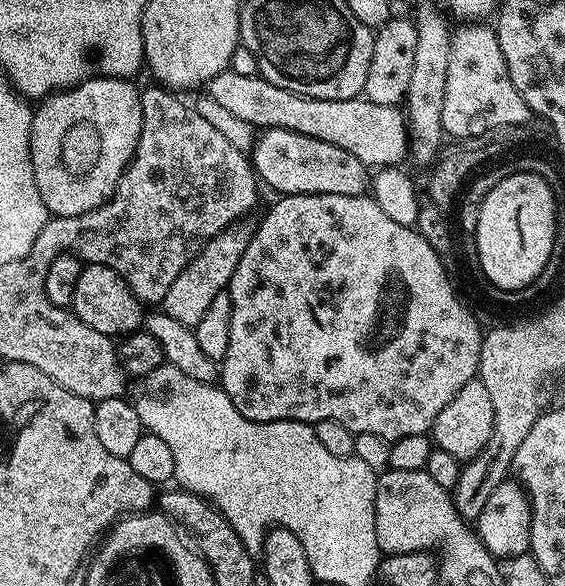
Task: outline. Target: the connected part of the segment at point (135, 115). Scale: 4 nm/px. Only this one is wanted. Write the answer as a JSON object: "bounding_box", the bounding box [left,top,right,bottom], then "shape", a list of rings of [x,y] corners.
{"bounding_box":[29,76,141,218],"shape":[[[90,76],[72,88],[62,88],[50,94],[34,109],[29,151],[35,184],[50,215],[78,218],[83,212],[91,212],[112,198],[123,172],[133,161],[141,135],[141,90],[133,87],[133,84],[123,78]]]}

